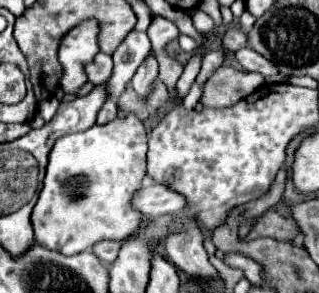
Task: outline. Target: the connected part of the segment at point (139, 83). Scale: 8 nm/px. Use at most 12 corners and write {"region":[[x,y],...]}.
{"region":[[155,55],[135,71],[131,83],[141,99],[149,93],[153,79],[157,77]]}

